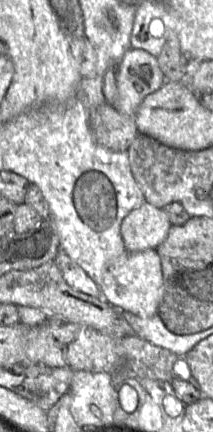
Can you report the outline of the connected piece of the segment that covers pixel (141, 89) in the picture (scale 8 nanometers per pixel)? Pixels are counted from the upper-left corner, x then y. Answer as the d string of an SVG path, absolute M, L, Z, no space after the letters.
M131 48L116 67L117 97L112 105L118 112L134 117L145 97L166 81L157 57Z

